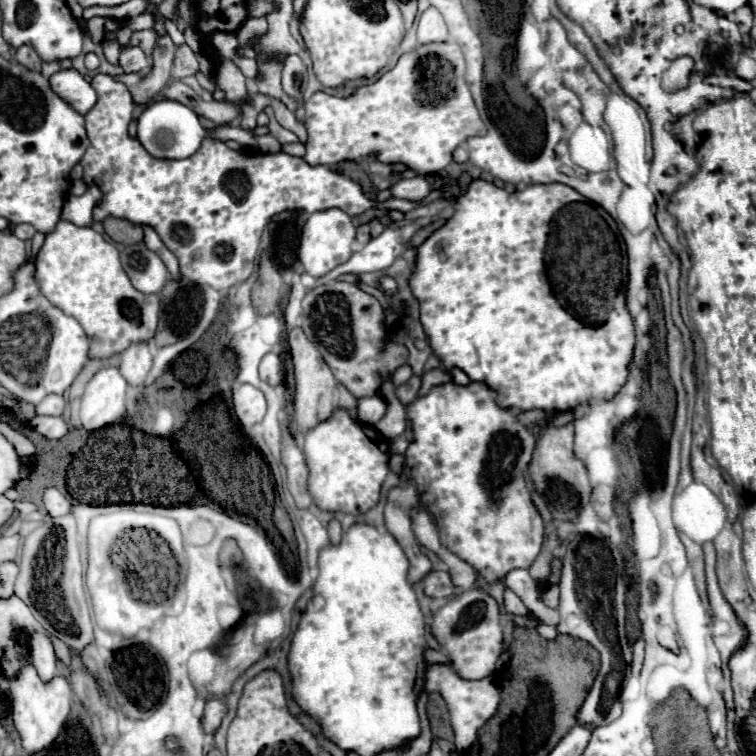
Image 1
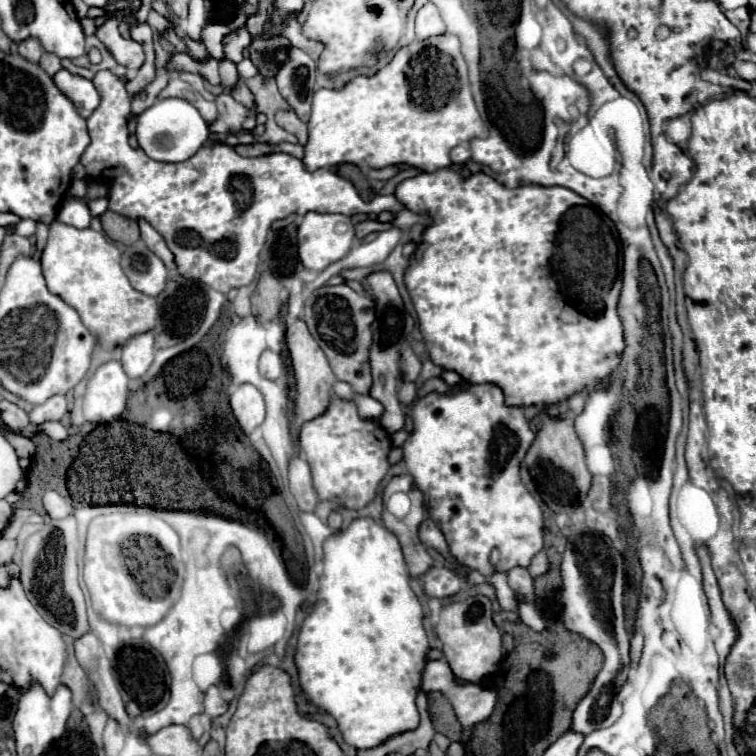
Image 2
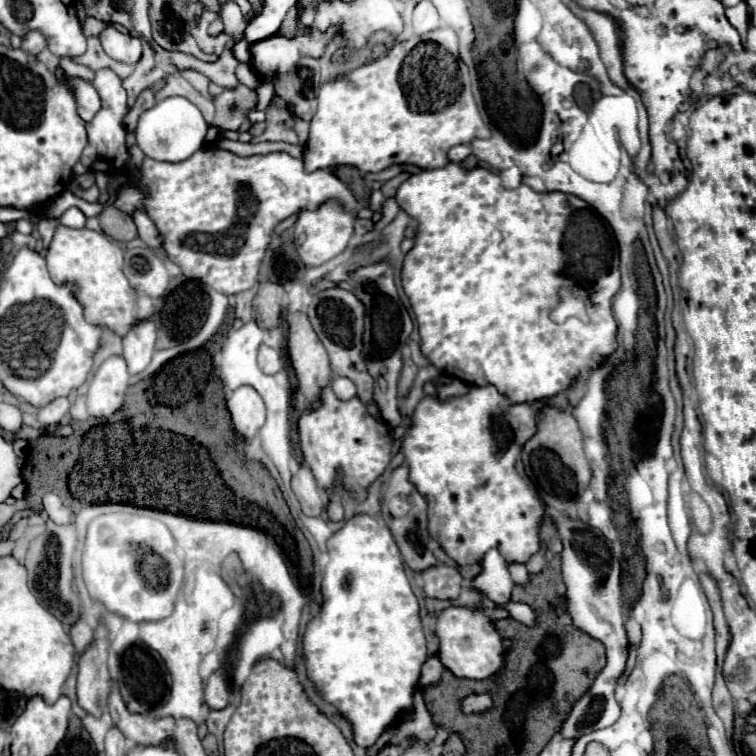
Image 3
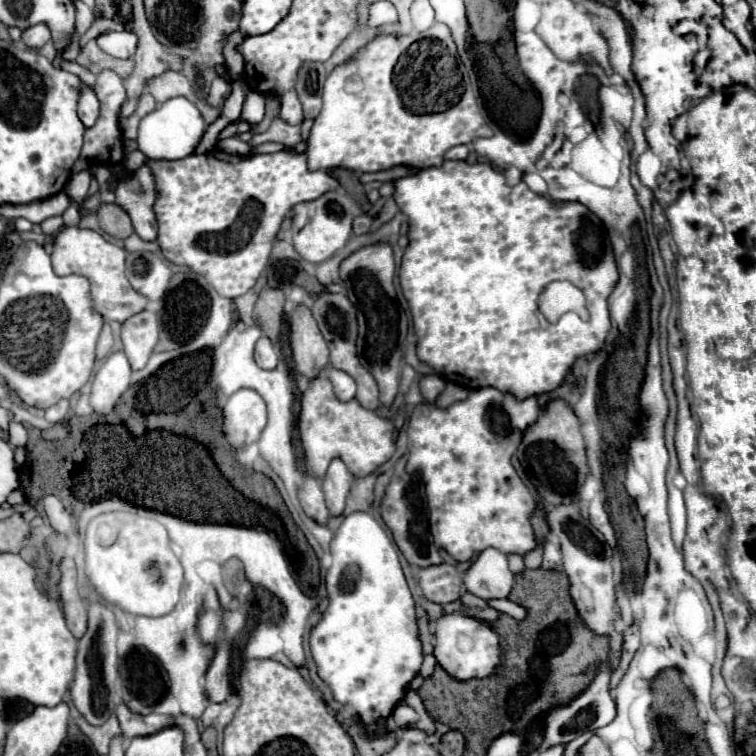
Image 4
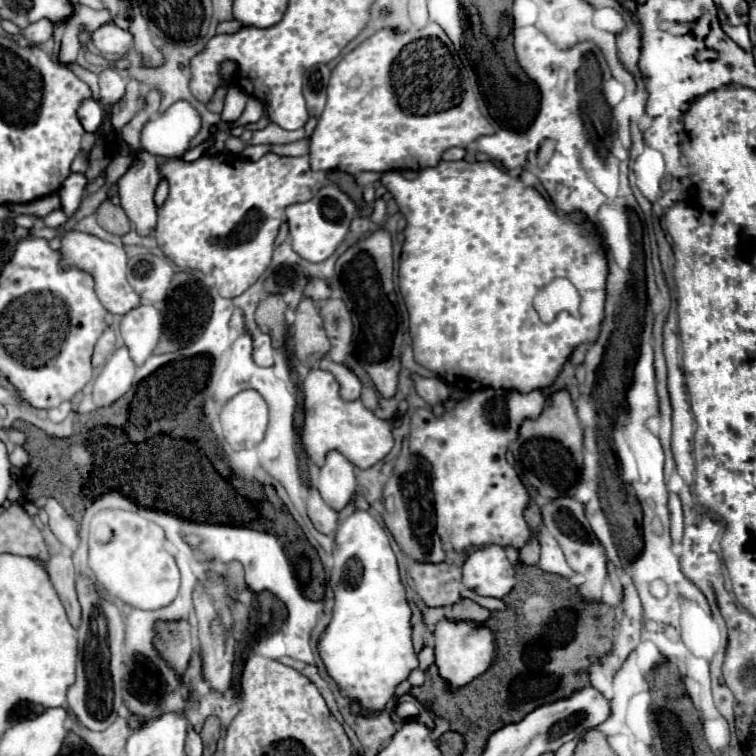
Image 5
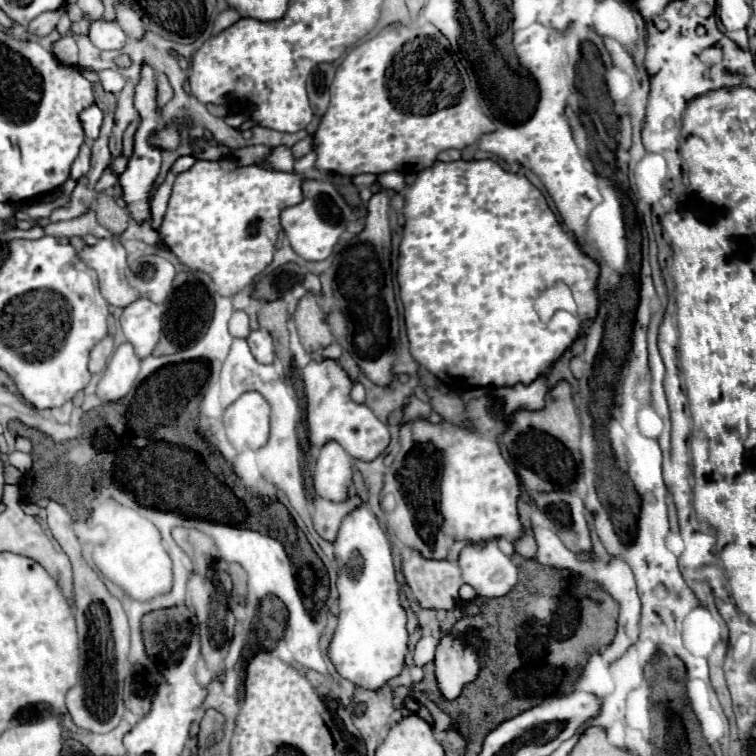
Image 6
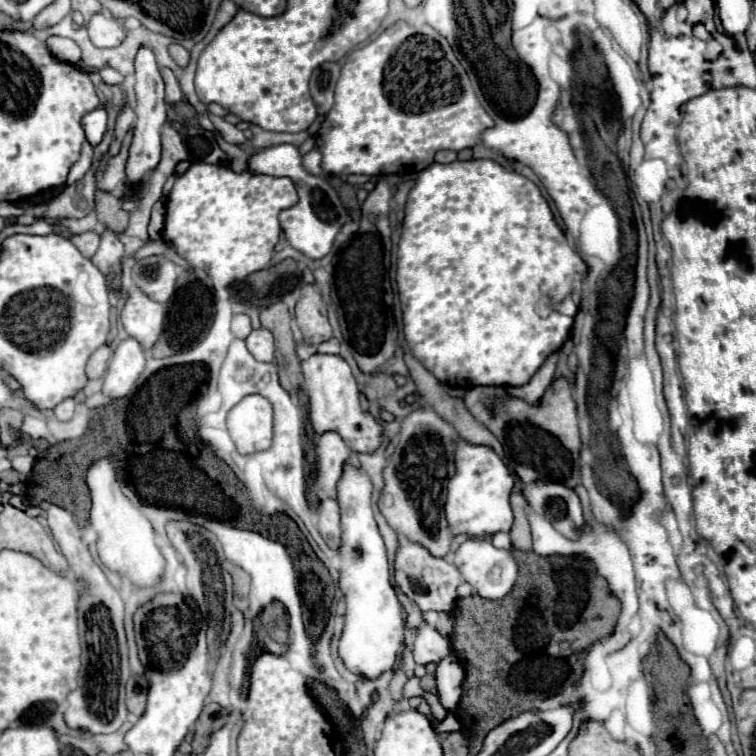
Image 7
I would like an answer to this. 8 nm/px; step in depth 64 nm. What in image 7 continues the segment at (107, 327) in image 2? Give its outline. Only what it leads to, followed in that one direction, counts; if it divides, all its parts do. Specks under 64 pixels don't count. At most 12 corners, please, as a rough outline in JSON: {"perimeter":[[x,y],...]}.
{"perimeter":[[106,228],[92,262],[116,288],[122,266],[118,234]]}

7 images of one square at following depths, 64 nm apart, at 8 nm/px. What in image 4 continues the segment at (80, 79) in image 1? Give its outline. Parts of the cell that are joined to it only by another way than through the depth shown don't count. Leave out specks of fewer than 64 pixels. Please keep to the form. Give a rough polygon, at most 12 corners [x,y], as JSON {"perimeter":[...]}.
{"perimeter":[[84,86],[78,118],[86,128],[100,116],[100,104],[92,88]]}

